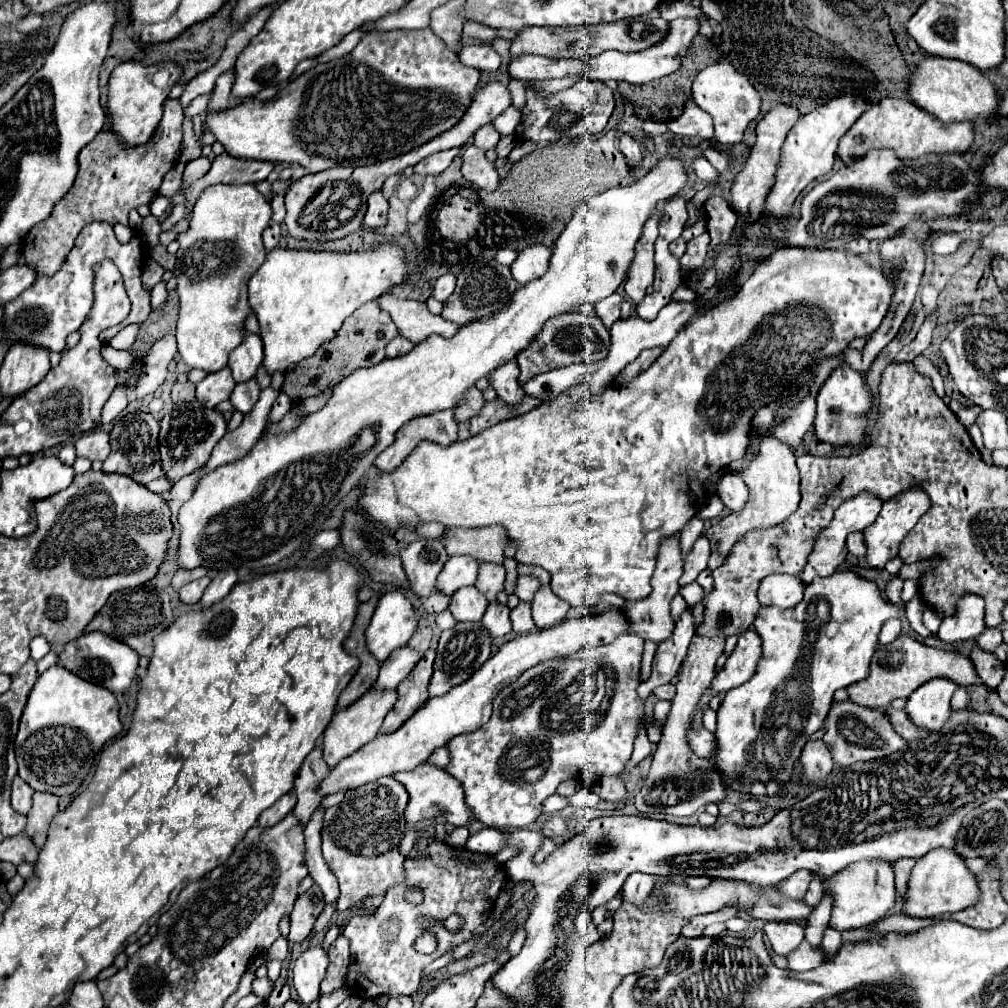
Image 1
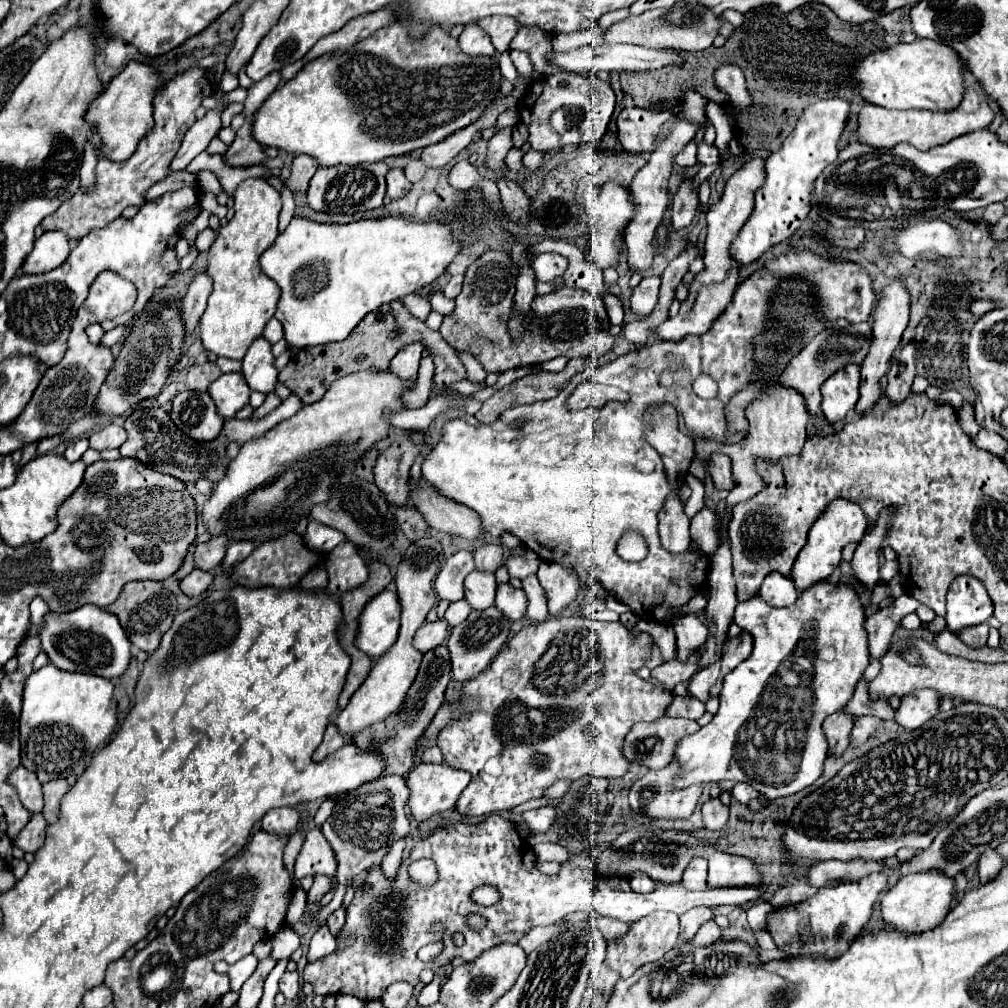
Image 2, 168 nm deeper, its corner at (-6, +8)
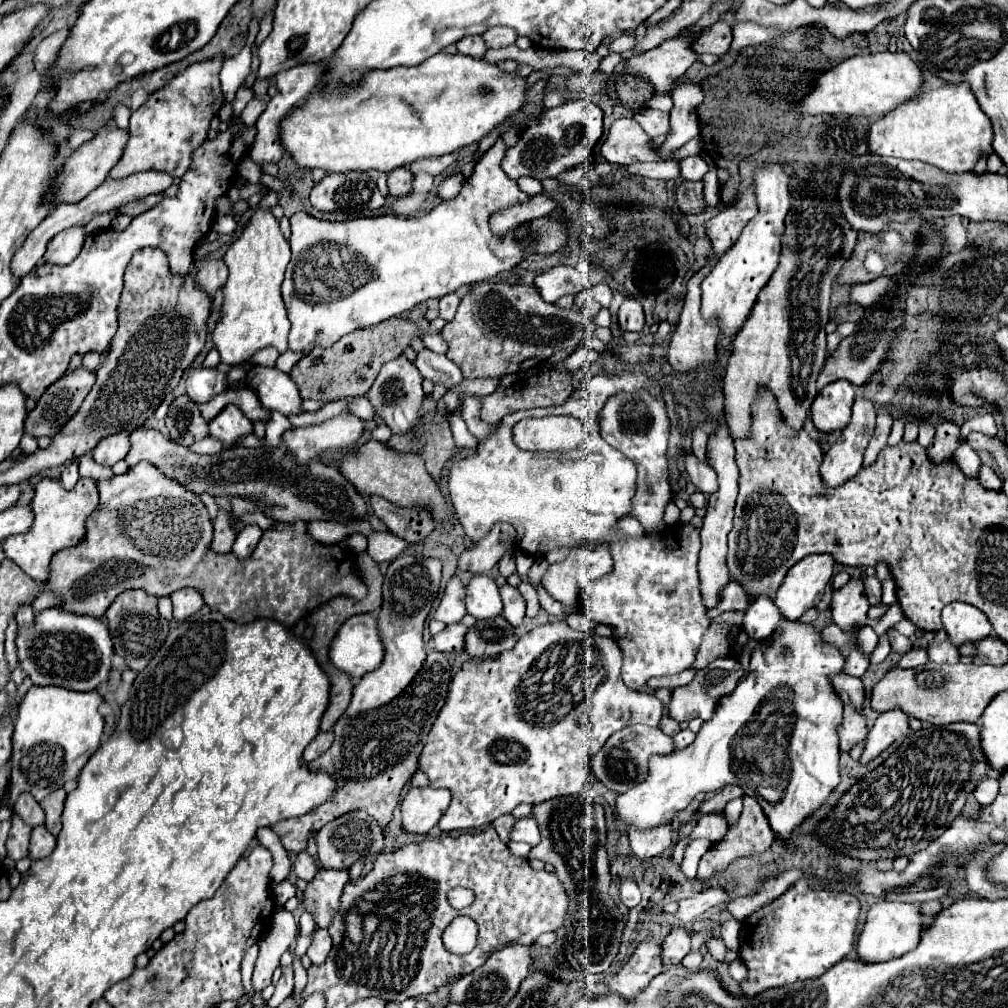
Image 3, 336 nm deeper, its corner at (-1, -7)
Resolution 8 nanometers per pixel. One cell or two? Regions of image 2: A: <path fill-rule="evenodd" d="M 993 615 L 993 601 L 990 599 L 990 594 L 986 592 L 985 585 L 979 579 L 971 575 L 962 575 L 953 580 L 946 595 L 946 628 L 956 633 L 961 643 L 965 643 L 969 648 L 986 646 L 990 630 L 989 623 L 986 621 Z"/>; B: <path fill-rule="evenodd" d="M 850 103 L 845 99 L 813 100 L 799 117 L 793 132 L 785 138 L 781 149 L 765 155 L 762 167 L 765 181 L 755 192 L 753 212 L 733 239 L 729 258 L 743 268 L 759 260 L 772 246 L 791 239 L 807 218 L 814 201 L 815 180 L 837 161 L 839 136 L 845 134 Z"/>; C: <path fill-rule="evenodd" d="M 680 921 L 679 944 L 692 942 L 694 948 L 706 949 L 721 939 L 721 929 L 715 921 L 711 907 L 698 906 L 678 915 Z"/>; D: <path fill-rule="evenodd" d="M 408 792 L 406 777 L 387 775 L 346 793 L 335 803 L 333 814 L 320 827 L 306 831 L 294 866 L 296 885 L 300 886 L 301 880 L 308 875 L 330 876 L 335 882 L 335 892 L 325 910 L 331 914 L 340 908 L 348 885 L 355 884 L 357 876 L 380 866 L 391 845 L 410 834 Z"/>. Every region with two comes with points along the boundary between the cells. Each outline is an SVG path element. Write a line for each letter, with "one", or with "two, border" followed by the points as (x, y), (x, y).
A: two, border (985, 623), (968, 625), (955, 632)
B: one
C: two, border (712, 919), (706, 921), (696, 931), (691, 941)
D: two, border (320, 827), (320, 832), (326, 839), (336, 860), (335, 881)

